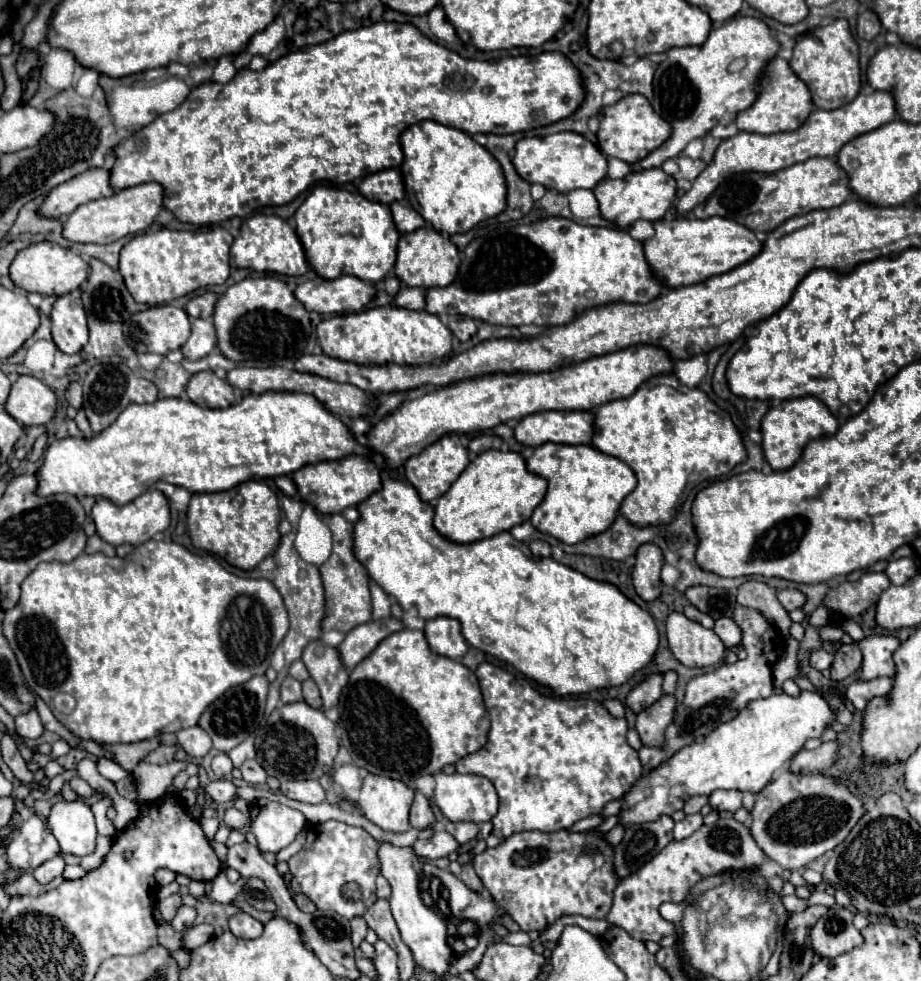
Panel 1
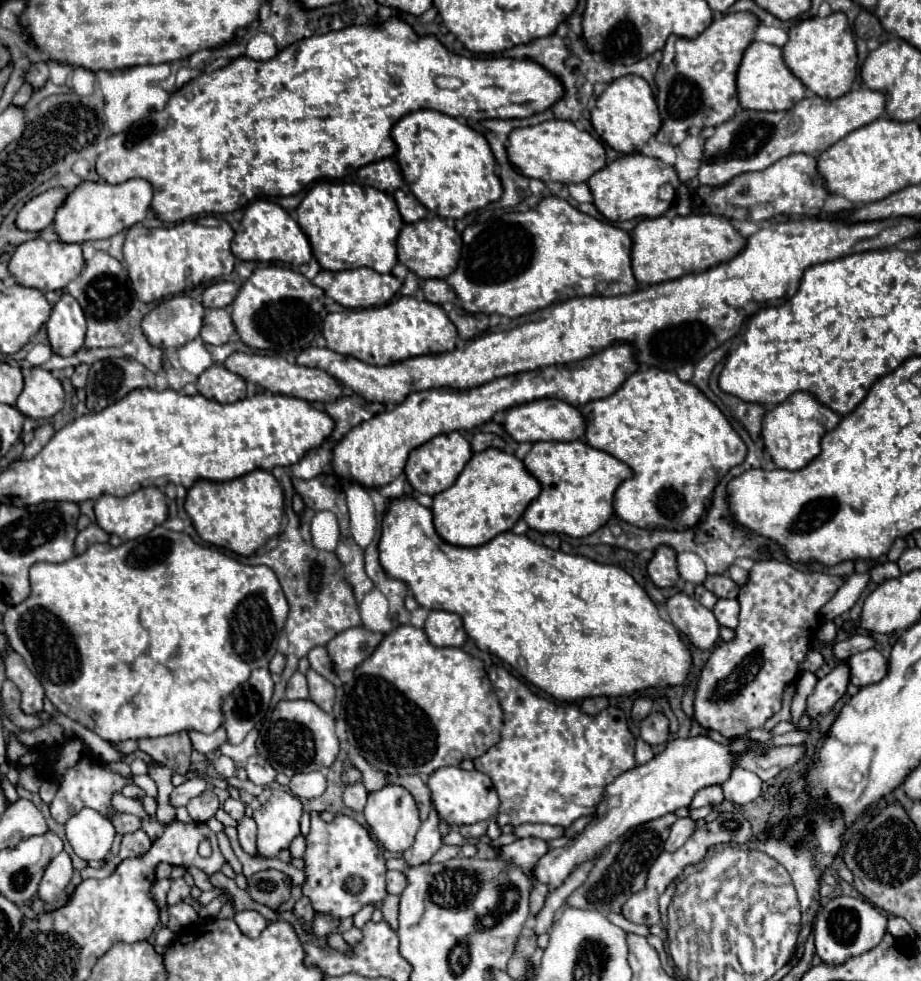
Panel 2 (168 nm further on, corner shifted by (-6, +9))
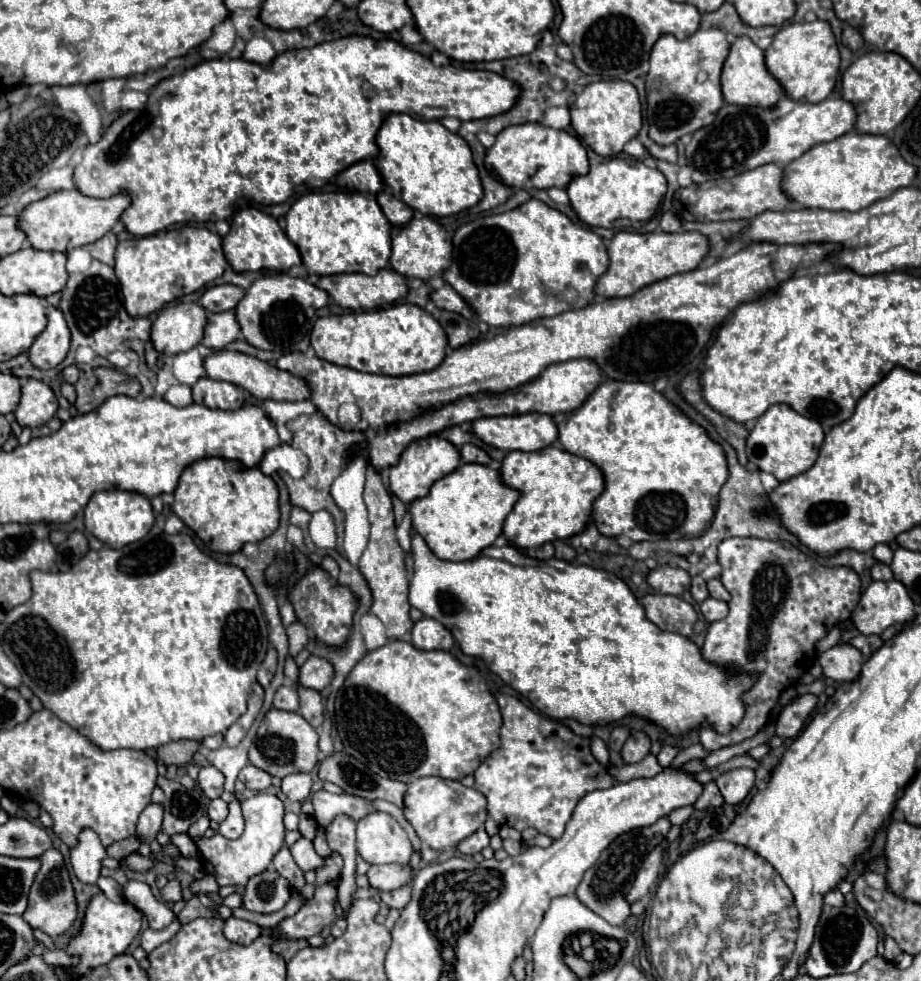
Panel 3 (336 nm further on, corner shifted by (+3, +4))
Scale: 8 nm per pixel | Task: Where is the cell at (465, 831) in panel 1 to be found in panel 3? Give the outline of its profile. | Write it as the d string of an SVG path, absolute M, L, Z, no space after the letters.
M480 828L478 832L474 832L472 836L468 836L466 840L462 840L462 844L458 844L458 850L462 854L468 854L468 856L474 856L478 852L482 852L486 846L490 844L490 836L486 834L484 828Z

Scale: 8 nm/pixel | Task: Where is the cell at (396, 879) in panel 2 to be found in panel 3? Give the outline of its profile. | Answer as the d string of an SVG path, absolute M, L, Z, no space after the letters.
M410 886L396 888L394 892L380 892L382 902L388 904L390 908L396 908L396 910L402 910L410 902L410 896L412 896L412 888Z

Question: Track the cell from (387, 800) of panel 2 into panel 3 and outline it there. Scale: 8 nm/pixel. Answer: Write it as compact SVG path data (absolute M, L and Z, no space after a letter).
M374 812L358 822L356 852L368 864L406 866L412 856L412 844L404 828L386 812Z

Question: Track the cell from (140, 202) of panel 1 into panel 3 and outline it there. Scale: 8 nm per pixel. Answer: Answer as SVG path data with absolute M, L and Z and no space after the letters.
M60 190L38 202L28 204L18 214L18 226L24 230L32 248L50 252L70 252L72 248L86 246L102 238L120 220L120 214L128 206L130 198L126 194L116 194L112 198L98 200L82 196L78 190Z

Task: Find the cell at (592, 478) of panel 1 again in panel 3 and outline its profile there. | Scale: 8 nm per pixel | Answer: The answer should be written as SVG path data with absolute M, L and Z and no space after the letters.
M548 446L538 452L510 452L502 460L500 478L520 492L518 502L504 520L502 534L516 548L540 548L546 542L566 540L584 530L590 520L592 502L602 494L602 472L588 460Z

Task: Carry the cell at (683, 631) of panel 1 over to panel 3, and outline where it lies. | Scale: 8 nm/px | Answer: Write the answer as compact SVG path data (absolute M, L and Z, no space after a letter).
M646 594L642 598L646 616L662 630L678 632L682 636L692 634L692 626L698 618L696 610L678 596L670 594Z

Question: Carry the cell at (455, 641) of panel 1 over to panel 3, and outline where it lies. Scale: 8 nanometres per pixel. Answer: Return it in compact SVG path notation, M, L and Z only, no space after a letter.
M422 618L412 628L412 644L418 650L450 650L454 640L438 620Z

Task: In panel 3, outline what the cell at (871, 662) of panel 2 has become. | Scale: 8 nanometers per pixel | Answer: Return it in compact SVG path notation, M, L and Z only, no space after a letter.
M836 644L818 654L818 662L824 676L836 682L850 682L858 678L864 658L852 644Z

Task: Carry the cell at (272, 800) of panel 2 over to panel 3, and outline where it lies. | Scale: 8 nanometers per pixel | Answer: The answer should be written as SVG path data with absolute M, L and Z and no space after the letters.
M256 794L248 800L242 802L242 814L246 820L244 832L238 840L226 840L220 834L214 834L212 838L194 838L200 856L202 856L202 870L206 870L206 874L214 874L218 886L234 886L234 884L246 884L252 876L264 872L274 854L282 848L284 844L284 806L282 802L274 796L274 794Z

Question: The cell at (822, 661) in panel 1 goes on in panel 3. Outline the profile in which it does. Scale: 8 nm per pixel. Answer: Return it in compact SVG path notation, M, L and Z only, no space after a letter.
M856 636L856 638L852 638L850 640L850 644L854 644L854 648L858 648L862 654L864 654L864 658L868 658L872 652L876 652L884 642L882 642L882 638L880 636Z

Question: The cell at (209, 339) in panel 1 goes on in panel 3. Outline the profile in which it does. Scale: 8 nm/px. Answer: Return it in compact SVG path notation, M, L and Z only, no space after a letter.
M232 310L208 314L208 324L204 330L204 340L202 340L204 346L212 350L222 350L230 342L234 342L238 336L240 336L240 324Z

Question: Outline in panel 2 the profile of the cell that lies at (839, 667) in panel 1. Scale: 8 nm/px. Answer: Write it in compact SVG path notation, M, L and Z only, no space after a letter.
M843 661L837 663L837 667L819 679L813 695L807 699L807 713L809 717L815 717L819 713L827 713L845 693L849 685L849 665Z

